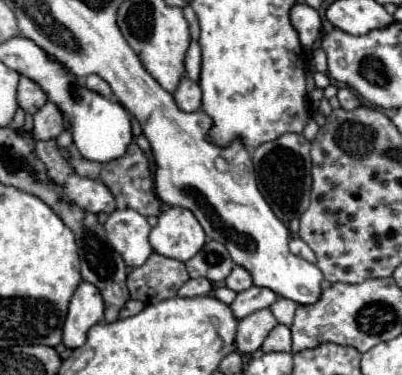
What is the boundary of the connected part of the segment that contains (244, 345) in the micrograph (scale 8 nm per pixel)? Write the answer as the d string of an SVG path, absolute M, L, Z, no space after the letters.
M269 308L245 316L239 322L239 328L237 328L237 338L235 338L237 350L245 356L251 356L253 352L257 352L261 348L267 334L275 326L277 326L277 320L275 320L275 316L271 314Z

